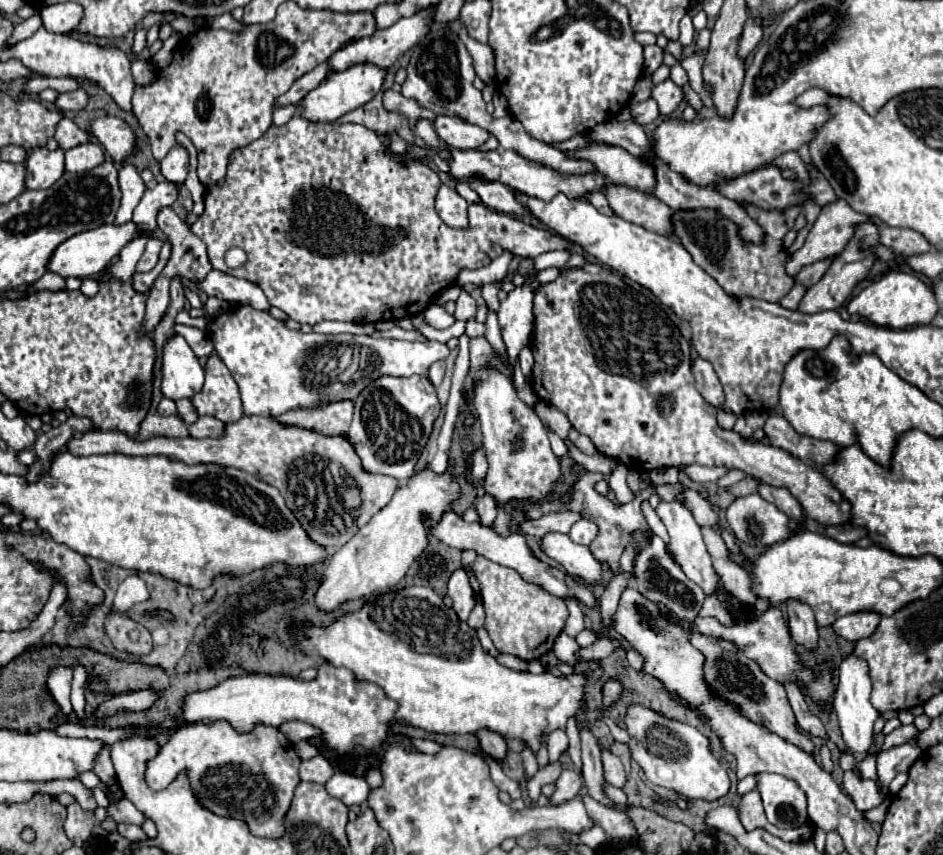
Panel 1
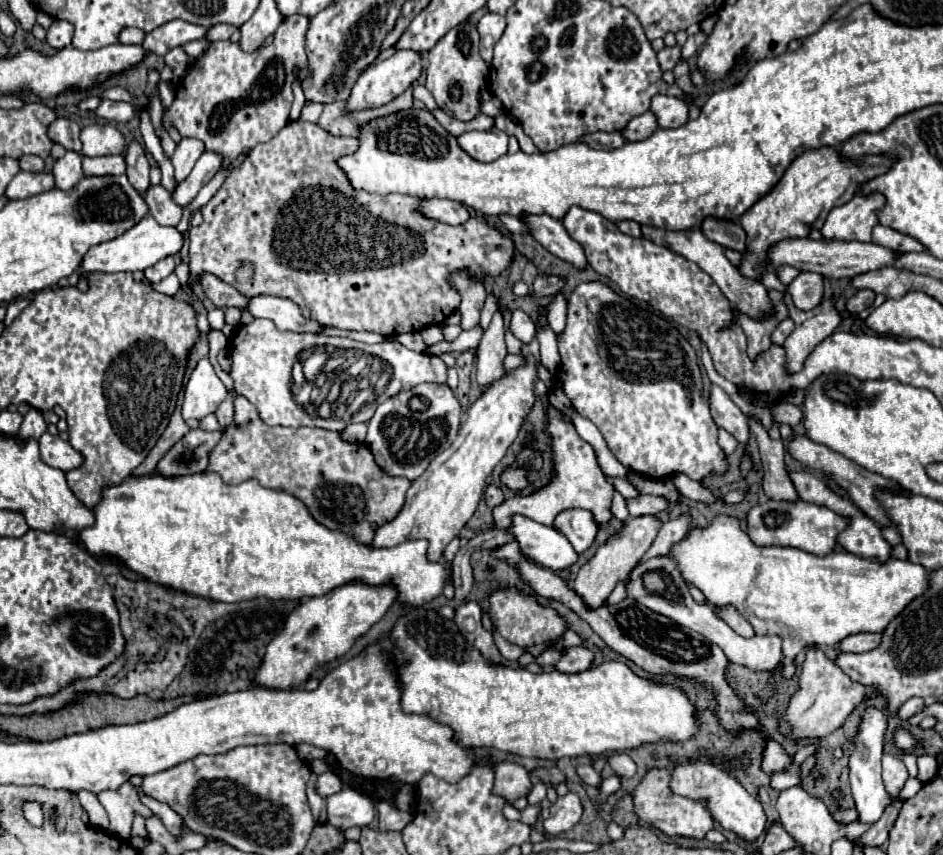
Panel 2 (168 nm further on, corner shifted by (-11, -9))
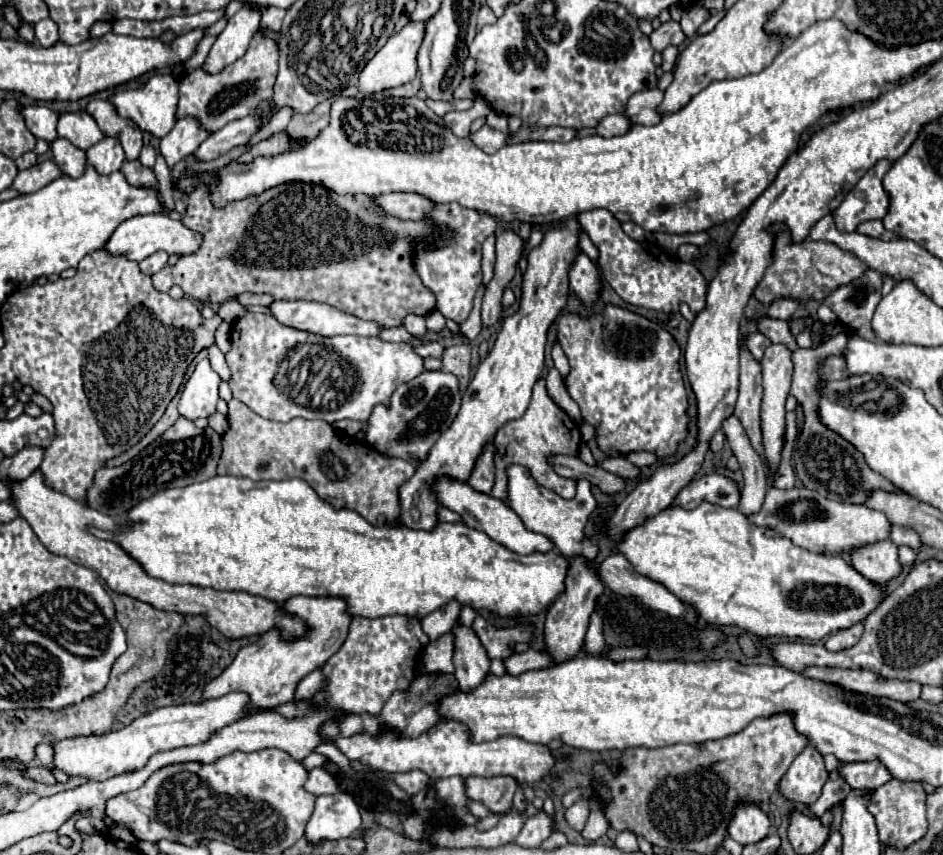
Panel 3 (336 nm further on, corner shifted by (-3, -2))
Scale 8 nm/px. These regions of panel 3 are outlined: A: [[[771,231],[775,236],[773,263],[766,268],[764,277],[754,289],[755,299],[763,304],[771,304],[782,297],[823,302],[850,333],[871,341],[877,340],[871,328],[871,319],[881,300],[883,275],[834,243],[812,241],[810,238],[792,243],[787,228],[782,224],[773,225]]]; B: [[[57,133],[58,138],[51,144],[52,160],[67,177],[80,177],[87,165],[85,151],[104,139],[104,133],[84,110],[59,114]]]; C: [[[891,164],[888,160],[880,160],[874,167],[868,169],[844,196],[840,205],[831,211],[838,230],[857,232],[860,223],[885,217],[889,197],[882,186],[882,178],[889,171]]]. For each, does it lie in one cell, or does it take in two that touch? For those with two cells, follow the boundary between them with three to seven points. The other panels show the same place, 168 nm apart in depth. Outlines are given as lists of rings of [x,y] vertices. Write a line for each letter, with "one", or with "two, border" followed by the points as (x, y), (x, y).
A: two, border (869, 270), (848, 284), (838, 286), (823, 301)
B: two, border (58, 138), (67, 138), (84, 152)
C: one

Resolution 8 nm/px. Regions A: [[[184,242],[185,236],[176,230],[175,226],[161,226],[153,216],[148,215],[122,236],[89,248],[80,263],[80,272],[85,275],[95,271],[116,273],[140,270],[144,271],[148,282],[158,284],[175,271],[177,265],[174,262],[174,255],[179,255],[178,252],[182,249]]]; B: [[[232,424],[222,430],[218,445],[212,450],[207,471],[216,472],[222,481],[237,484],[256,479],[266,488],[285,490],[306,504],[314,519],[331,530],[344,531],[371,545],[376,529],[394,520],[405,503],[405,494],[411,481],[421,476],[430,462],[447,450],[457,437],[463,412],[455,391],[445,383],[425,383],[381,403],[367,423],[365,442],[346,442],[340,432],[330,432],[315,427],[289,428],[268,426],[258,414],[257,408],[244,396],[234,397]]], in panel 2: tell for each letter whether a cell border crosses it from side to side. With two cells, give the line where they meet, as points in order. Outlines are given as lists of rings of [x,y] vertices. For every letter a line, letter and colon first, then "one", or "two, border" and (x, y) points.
A: two, border (173, 257), (167, 255), (142, 270)
B: two, border (362, 443), (370, 450), (375, 461), (387, 473), (402, 475), (411, 480)

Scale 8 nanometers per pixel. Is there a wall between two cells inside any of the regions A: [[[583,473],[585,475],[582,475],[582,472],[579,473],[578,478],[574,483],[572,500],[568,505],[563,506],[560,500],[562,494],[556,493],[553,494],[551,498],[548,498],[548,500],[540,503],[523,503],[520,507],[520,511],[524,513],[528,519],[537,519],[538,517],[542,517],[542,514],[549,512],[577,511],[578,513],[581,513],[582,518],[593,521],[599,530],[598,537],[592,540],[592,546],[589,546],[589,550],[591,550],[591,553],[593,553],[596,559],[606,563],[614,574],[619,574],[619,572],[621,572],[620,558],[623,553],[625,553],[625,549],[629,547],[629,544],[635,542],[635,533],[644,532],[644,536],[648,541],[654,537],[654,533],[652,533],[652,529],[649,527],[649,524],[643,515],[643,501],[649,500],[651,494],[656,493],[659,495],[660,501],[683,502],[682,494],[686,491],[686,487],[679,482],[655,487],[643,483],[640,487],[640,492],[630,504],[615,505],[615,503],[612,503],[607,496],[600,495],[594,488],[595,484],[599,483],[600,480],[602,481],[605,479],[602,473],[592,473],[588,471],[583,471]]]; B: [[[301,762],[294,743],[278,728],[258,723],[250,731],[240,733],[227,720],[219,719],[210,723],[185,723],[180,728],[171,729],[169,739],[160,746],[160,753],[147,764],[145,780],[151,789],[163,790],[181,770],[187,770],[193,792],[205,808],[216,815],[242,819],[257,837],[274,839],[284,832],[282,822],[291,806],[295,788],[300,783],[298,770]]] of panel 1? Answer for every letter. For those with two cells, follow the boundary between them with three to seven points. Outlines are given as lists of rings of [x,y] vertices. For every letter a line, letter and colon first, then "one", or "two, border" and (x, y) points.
A: one
B: one

